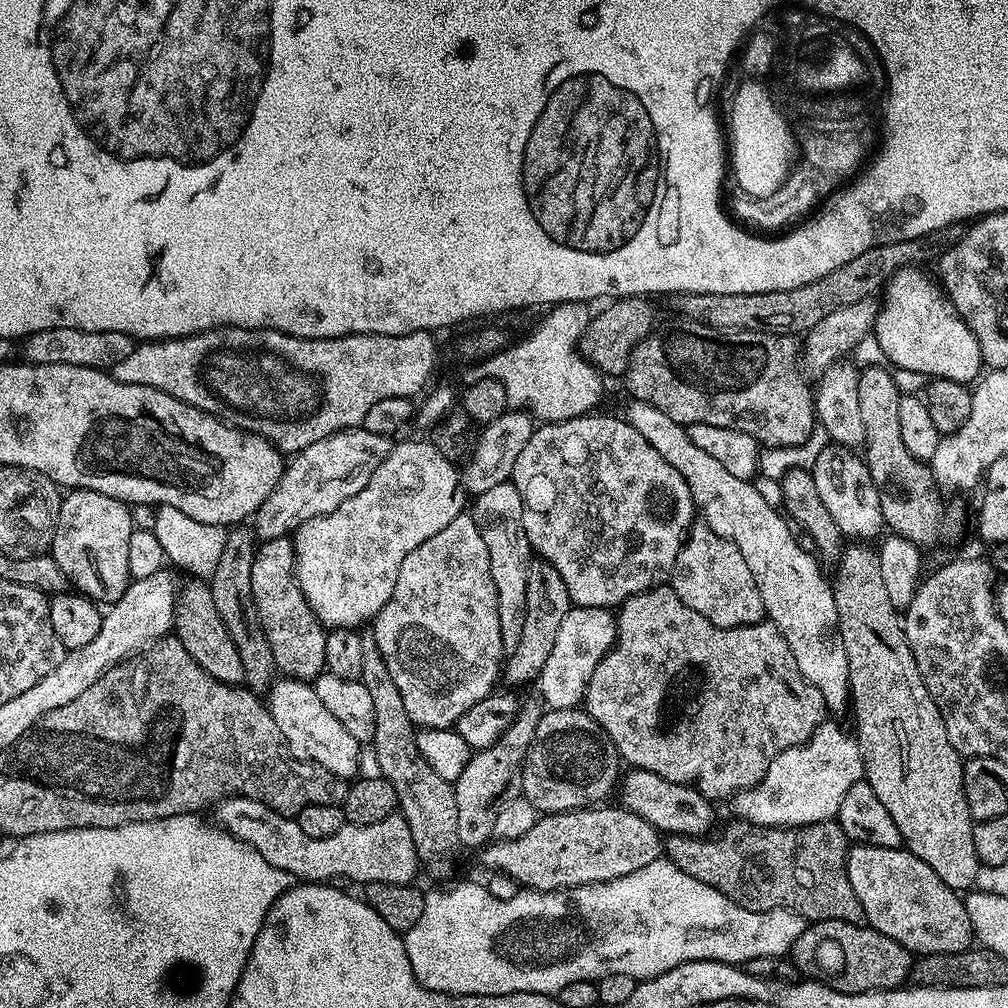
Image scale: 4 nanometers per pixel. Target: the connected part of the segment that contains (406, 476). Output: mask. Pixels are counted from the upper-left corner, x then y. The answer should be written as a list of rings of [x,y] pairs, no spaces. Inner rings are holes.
[[[427,439],[404,440],[401,444],[397,443],[393,447],[391,454],[382,462],[382,466],[378,466],[378,470],[374,470],[374,474],[370,474],[370,482],[366,482],[366,486],[362,486],[362,490],[358,490],[358,494],[354,494],[354,498],[346,498],[346,502],[342,502],[342,506],[338,506],[338,510],[334,510],[330,514],[322,514],[318,518],[310,518],[310,522],[297,528],[294,533],[296,581],[306,602],[312,607],[314,614],[320,619],[320,623],[324,625],[325,629],[359,629],[364,626],[360,624],[366,623],[367,620],[368,623],[375,621],[376,616],[384,609],[386,602],[390,602],[390,598],[394,594],[394,582],[398,582],[398,570],[402,570],[402,562],[406,562],[406,554],[410,554],[410,550],[418,550],[418,546],[422,546],[422,542],[426,542],[426,538],[434,538],[434,534],[438,534],[438,530],[443,530],[449,522],[454,522],[454,518],[462,515],[460,496],[462,497],[462,485],[457,465],[445,458]]]

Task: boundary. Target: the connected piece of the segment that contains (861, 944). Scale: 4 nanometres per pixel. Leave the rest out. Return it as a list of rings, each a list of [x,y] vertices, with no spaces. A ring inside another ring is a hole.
[[[841,920],[815,921],[807,925],[795,940],[790,958],[806,978],[832,982],[844,971],[842,990],[846,994],[891,992],[911,977],[914,963],[913,953],[894,942],[894,938],[886,938],[886,934],[864,924],[850,924]]]

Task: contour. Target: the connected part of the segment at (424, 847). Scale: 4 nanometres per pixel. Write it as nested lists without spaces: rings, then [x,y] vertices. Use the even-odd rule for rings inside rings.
[[[372,630],[360,632],[362,638],[362,674],[360,683],[370,690],[370,698],[374,701],[374,738],[371,743],[376,747],[376,764],[379,775],[390,782],[396,791],[399,811],[402,813],[404,821],[408,823],[408,829],[412,835],[412,841],[416,847],[416,859],[436,882],[444,882],[452,872],[452,860],[448,855],[455,848],[458,848],[460,839],[458,838],[458,802],[456,801],[456,789],[451,783],[438,774],[434,774],[434,766],[422,758],[422,754],[416,745],[417,725],[413,724],[410,714],[406,714],[406,705],[402,702],[402,693],[398,691],[398,686],[394,686],[394,677],[391,676],[382,654],[378,650],[376,633]]]

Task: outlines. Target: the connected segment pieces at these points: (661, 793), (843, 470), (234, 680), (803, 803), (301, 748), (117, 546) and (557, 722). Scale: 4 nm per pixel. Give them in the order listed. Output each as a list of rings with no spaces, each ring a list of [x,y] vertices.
[[[632,768],[625,771],[618,784],[619,792],[619,803],[638,818],[646,818],[646,822],[650,822],[661,834],[707,836],[717,827],[713,801],[706,799],[696,788],[670,782],[658,774],[650,774],[650,770]]]
[[[829,443],[818,454],[817,461],[810,471],[814,478],[814,486],[818,486],[818,498],[822,498],[830,518],[834,518],[841,537],[852,542],[872,542],[872,539],[875,541],[881,535],[879,532],[885,531],[886,528],[882,518],[880,495],[874,486],[874,478],[867,463],[852,452],[854,451],[851,447],[840,447],[839,444]]]
[[[192,580],[177,595],[175,608],[174,634],[188,654],[215,680],[224,684],[239,685],[244,681],[242,660],[237,646],[229,636],[221,614],[214,603],[211,587],[202,580]]]
[[[825,719],[823,724],[818,725],[816,733],[806,744],[799,744],[797,748],[788,748],[782,754],[775,756],[768,763],[762,782],[758,782],[752,788],[737,791],[736,795],[731,797],[730,805],[732,804],[739,819],[767,828],[797,828],[803,824],[817,824],[835,818],[838,806],[842,806],[846,790],[850,790],[854,782],[863,779],[864,763],[853,733],[844,732],[843,726],[835,724],[832,720],[835,719]]]
[[[291,678],[277,679],[267,693],[266,703],[274,722],[278,722],[278,730],[282,730],[282,738],[286,738],[288,747],[297,756],[322,766],[322,770],[330,770],[330,774],[346,781],[357,775],[362,746],[342,727],[342,722],[322,706],[311,683]]]
[[[78,488],[63,497],[50,554],[77,593],[110,605],[122,598],[130,583],[128,555],[133,529],[133,509],[129,505],[106,494]]]
[[[583,707],[553,708],[541,715],[534,742],[528,747],[520,791],[534,805],[537,813],[575,812],[578,808],[590,808],[607,801],[604,799],[611,788],[613,791],[617,787],[621,772],[622,761],[616,748]]]

